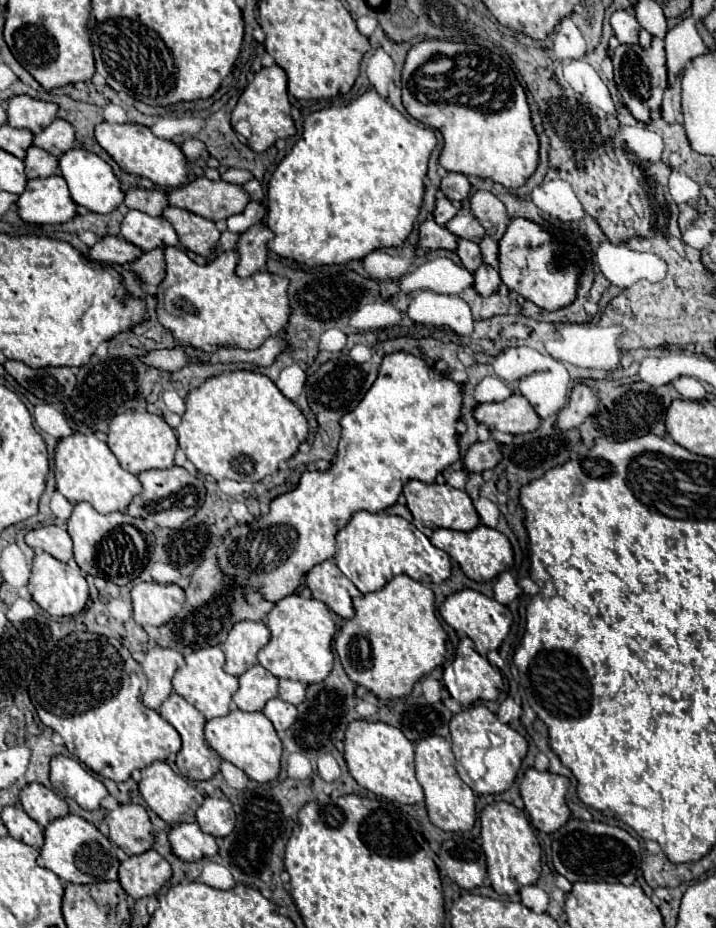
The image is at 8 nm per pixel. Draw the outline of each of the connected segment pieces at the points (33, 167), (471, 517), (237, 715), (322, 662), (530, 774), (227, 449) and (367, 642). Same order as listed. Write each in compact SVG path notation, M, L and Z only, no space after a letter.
M31 146L27 150L27 158L25 158L25 174L27 174L27 178L47 178L47 176L53 176L59 170L57 162L59 160L53 154L49 154L47 150Z
M411 480L404 485L402 494L413 518L421 521L427 528L449 528L467 532L479 524L479 516L469 494L463 490L455 490L449 484L425 484L419 480Z
M233 710L223 718L207 720L205 740L223 760L241 768L255 782L269 782L279 776L283 746L281 746L277 732L273 730L273 724L269 722L269 718L263 712Z
M287 596L275 604L267 616L271 630L269 644L259 652L259 664L277 678L289 678L303 684L323 682L333 668L331 642L335 636L335 622L329 608L319 600L305 600L301 596Z
M529 768L525 772L525 776L519 784L519 790L521 790L521 798L525 802L525 810L529 812L531 822L537 830L555 832L571 818L571 810L567 808L567 800L565 800L567 788L569 788L569 780L565 776L551 774L551 772L539 772L535 768Z
M235 370L205 380L187 396L187 410L175 428L179 448L199 468L217 482L231 478L237 482L259 482L277 472L279 462L289 460L301 442L309 438L307 418L285 398L263 374Z
M401 574L385 588L355 598L355 616L343 624L335 650L347 676L379 698L407 696L415 682L445 662L447 634L435 616L435 596L429 586Z

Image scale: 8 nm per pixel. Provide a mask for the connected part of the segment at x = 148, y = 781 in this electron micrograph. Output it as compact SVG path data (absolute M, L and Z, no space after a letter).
M153 762L141 770L139 790L149 808L167 824L195 822L195 810L203 796L177 776L169 764Z

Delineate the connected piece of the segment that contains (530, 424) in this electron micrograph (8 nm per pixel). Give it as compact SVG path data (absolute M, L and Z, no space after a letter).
M513 394L503 402L479 404L475 410L477 422L489 426L489 430L511 432L511 434L527 434L535 432L541 418L529 404L529 400L521 394Z

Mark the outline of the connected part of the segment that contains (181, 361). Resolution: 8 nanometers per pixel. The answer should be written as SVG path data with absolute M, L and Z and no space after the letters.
M179 346L179 348L173 348L173 350L153 350L147 356L143 356L141 360L147 366L175 372L175 370L179 370L187 364L187 348Z

